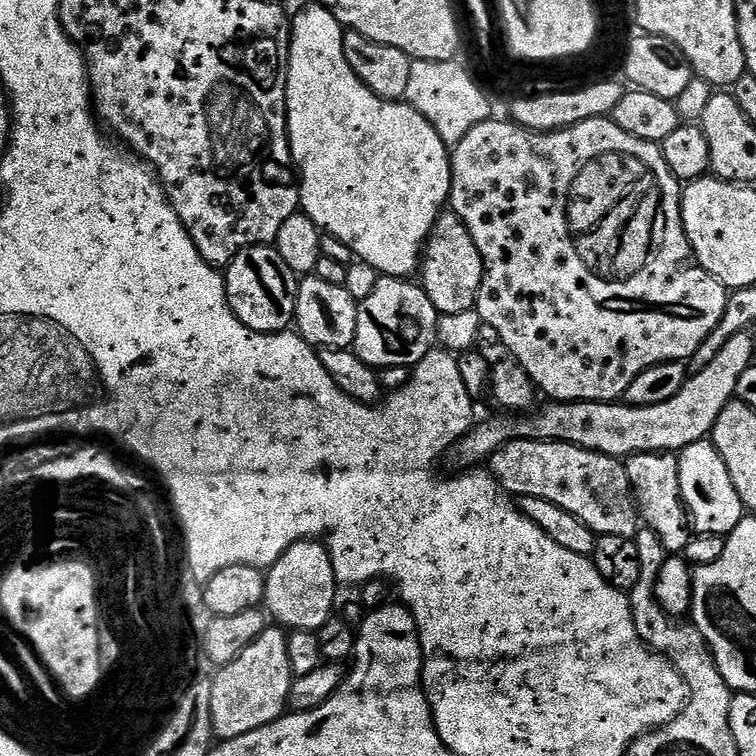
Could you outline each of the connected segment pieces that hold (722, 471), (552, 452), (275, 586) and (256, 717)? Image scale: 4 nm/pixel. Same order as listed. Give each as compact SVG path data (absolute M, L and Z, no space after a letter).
M707 439L686 446L678 453L678 459L682 498L691 527L699 535L701 532L704 536L727 537L738 526L738 522L744 520L746 509L742 498L738 498L738 490L734 490L734 482L730 482L730 474L726 470L726 462L722 462L722 454L718 454L711 439Z
M511 440L490 457L490 471L501 488L513 497L546 498L546 502L554 502L554 506L562 506L562 510L570 510L574 518L586 522L597 537L621 536L635 540L642 527L640 511L636 509L636 500L632 497L628 469L615 456L554 440Z
M299 540L267 569L264 577L263 607L277 625L288 630L319 633L327 620L333 619L338 581L334 574L332 555L320 540Z
M280 626L265 627L262 634L234 662L223 665L217 676L211 677L212 693L210 694L210 714L212 715L213 733L221 741L233 740L242 734L250 734L250 730L258 730L270 722L285 715L290 686L293 682L293 674L290 670L290 654L288 653L288 636L285 629Z

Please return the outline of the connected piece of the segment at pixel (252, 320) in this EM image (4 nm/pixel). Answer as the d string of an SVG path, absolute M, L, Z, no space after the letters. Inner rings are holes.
M256 244L242 250L227 265L223 278L234 314L250 330L283 332L293 323L300 280L298 273L282 262L282 254L278 254L275 246Z

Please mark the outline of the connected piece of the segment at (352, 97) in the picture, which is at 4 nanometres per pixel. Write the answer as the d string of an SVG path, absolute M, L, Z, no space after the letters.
M312 2L309 8L301 10L297 16L290 20L292 26L292 41L290 42L290 54L288 55L288 144L292 148L292 159L298 169L300 185L300 208L305 216L311 218L320 228L321 233L338 238L350 246L353 257L356 260L366 262L374 266L374 270L381 276L411 277L412 271L419 269L422 264L424 245L428 243L432 235L432 228L436 225L436 219L445 211L452 194L452 157L449 145L438 138L438 130L418 114L411 104L399 100L383 100L378 98L365 84L350 70L350 62L346 62L344 53L345 27L339 24L319 2Z

